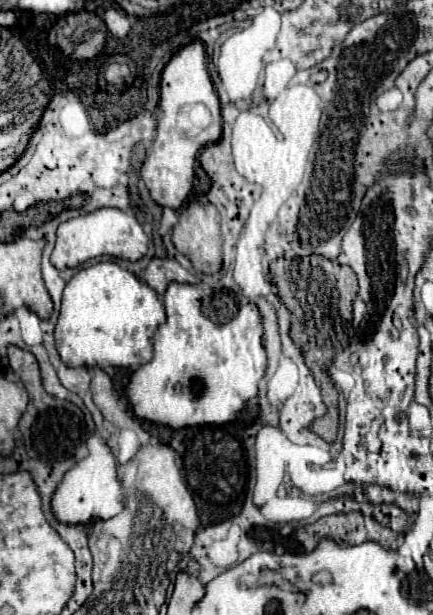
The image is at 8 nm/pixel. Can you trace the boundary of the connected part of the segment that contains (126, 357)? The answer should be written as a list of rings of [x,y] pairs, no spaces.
[[[96,263],[74,275],[62,297],[56,323],[56,349],[66,365],[132,367],[152,359],[152,335],[166,321],[156,291],[116,263]]]

